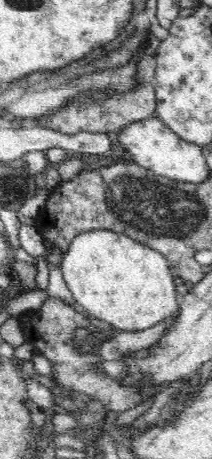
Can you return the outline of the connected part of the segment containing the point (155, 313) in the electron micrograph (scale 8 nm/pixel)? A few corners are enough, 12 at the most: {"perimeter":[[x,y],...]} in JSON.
{"perimeter":[[94,229],[70,241],[64,279],[120,331],[180,311],[162,253]]}

